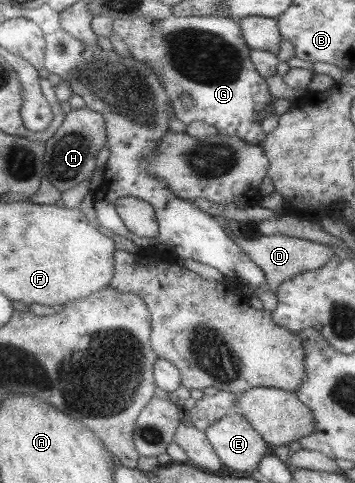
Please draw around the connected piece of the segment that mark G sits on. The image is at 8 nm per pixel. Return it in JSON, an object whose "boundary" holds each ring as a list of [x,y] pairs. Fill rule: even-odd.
{"boundary":[[[169,16],[161,21],[151,21],[149,17],[135,19],[115,19],[113,33],[122,38],[129,48],[131,58],[135,62],[146,64],[163,84],[167,98],[172,104],[174,115],[186,125],[195,121],[203,121],[209,126],[215,126],[218,134],[242,138],[245,142],[262,144],[266,133],[257,120],[258,114],[266,108],[272,97],[267,82],[251,61],[251,49],[243,37],[239,21],[223,16],[191,16],[181,18]],[[189,94],[193,106],[184,105],[181,95]]]}

